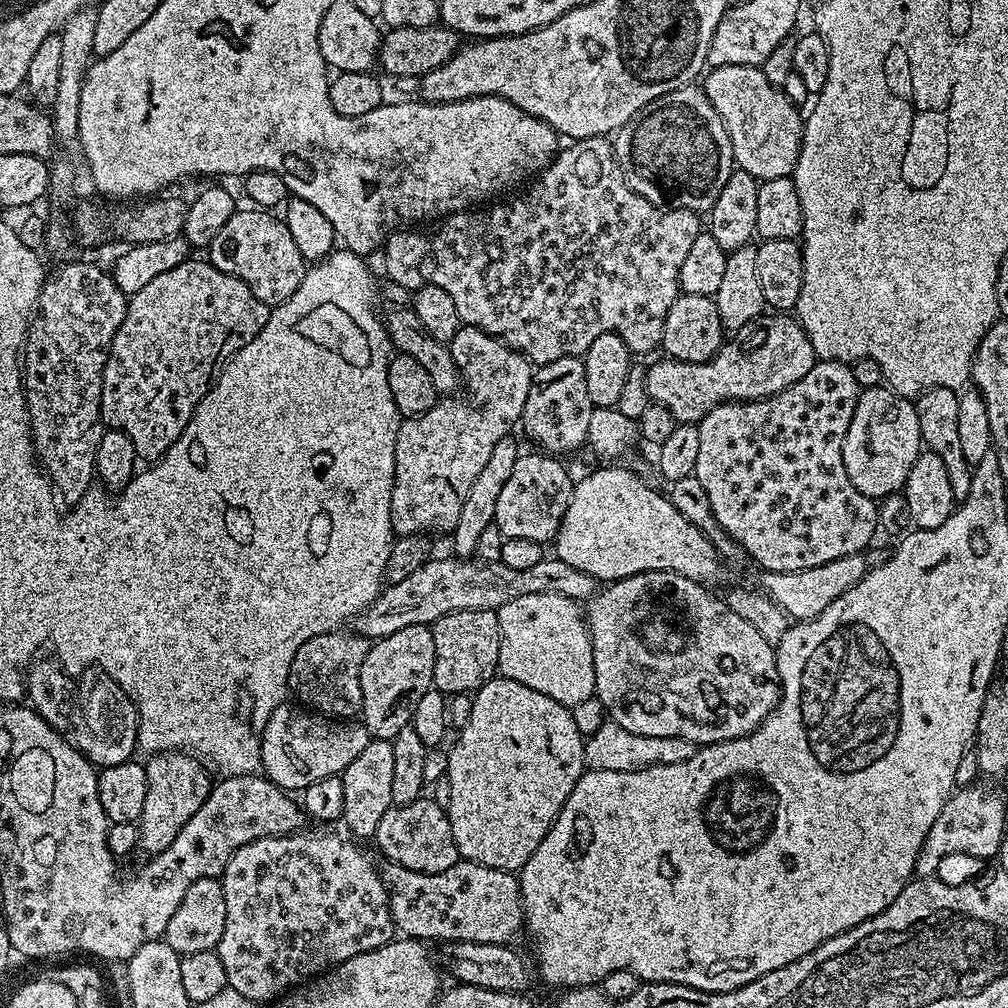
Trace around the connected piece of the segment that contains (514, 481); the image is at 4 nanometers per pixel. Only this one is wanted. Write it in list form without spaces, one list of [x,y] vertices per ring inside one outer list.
[[[532,450],[529,456],[522,454],[514,462],[514,471],[502,486],[494,521],[507,539],[526,538],[542,545],[555,541],[574,487],[573,477],[568,477],[567,470],[556,460],[555,455]]]

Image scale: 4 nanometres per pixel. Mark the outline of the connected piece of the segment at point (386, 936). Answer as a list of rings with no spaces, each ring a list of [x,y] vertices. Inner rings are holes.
[[[308,831],[292,832],[289,836],[258,838],[254,842],[239,848],[230,858],[227,866],[224,867],[222,883],[226,894],[226,930],[222,930],[220,945],[214,951],[222,958],[222,966],[226,966],[228,987],[238,990],[239,993],[257,1002],[272,999],[275,1001],[277,997],[287,993],[293,986],[299,986],[309,978],[321,972],[326,972],[337,964],[345,964],[350,958],[354,958],[358,954],[380,948],[394,936],[394,925],[388,905],[388,888],[374,864],[372,868],[371,862],[364,857],[363,850],[358,845],[351,844],[351,842],[356,843],[351,839],[348,839],[349,841],[343,840],[342,837],[335,836],[332,832]]]

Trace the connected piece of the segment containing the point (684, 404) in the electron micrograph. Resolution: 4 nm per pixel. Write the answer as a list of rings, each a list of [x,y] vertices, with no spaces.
[[[768,315],[759,321],[758,327],[764,331],[764,337],[753,348],[739,348],[732,342],[725,342],[701,364],[687,364],[671,358],[658,361],[644,380],[648,387],[647,399],[666,406],[679,423],[696,424],[707,412],[714,410],[714,406],[733,400],[764,400],[806,378],[818,363],[814,346],[810,346],[810,338],[806,338],[806,330],[802,330],[795,315]]]

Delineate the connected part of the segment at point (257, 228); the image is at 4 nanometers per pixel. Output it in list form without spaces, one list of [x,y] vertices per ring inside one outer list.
[[[238,210],[218,230],[214,242],[206,250],[209,264],[218,270],[246,282],[263,304],[275,306],[288,300],[302,282],[306,261],[290,236],[285,221],[268,210]]]

